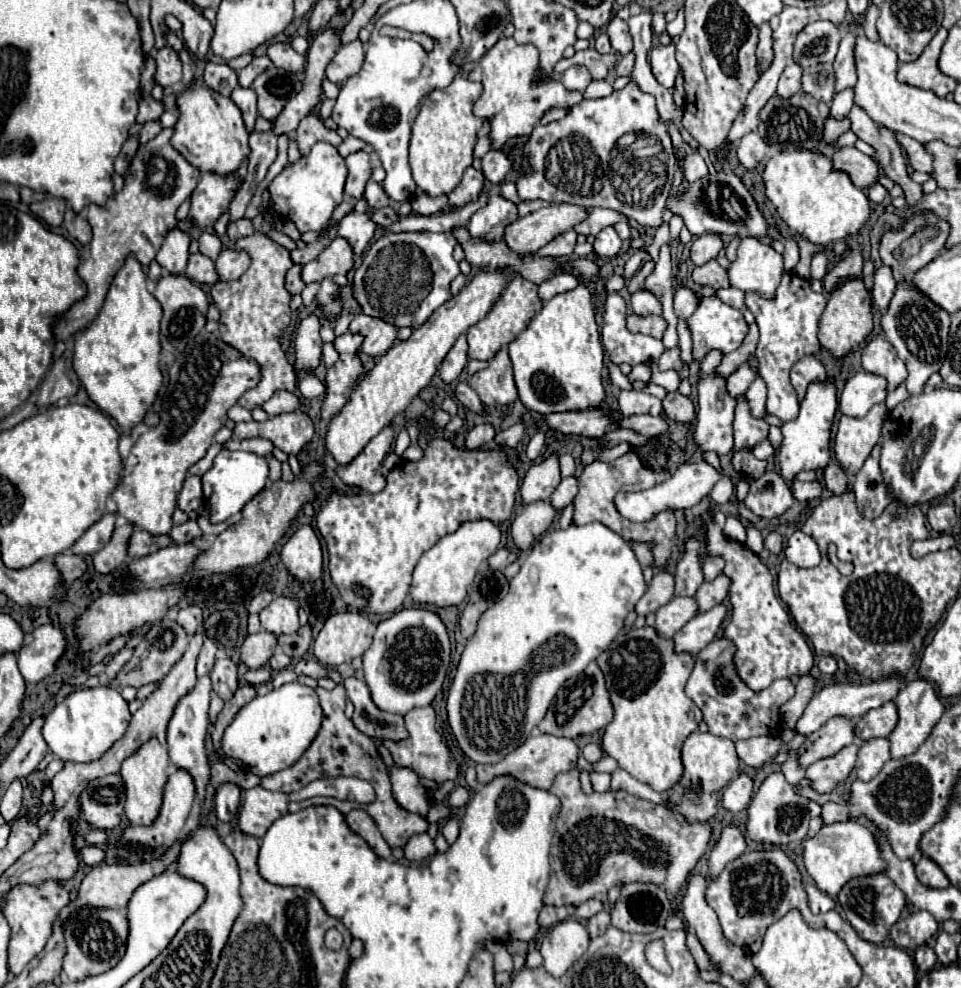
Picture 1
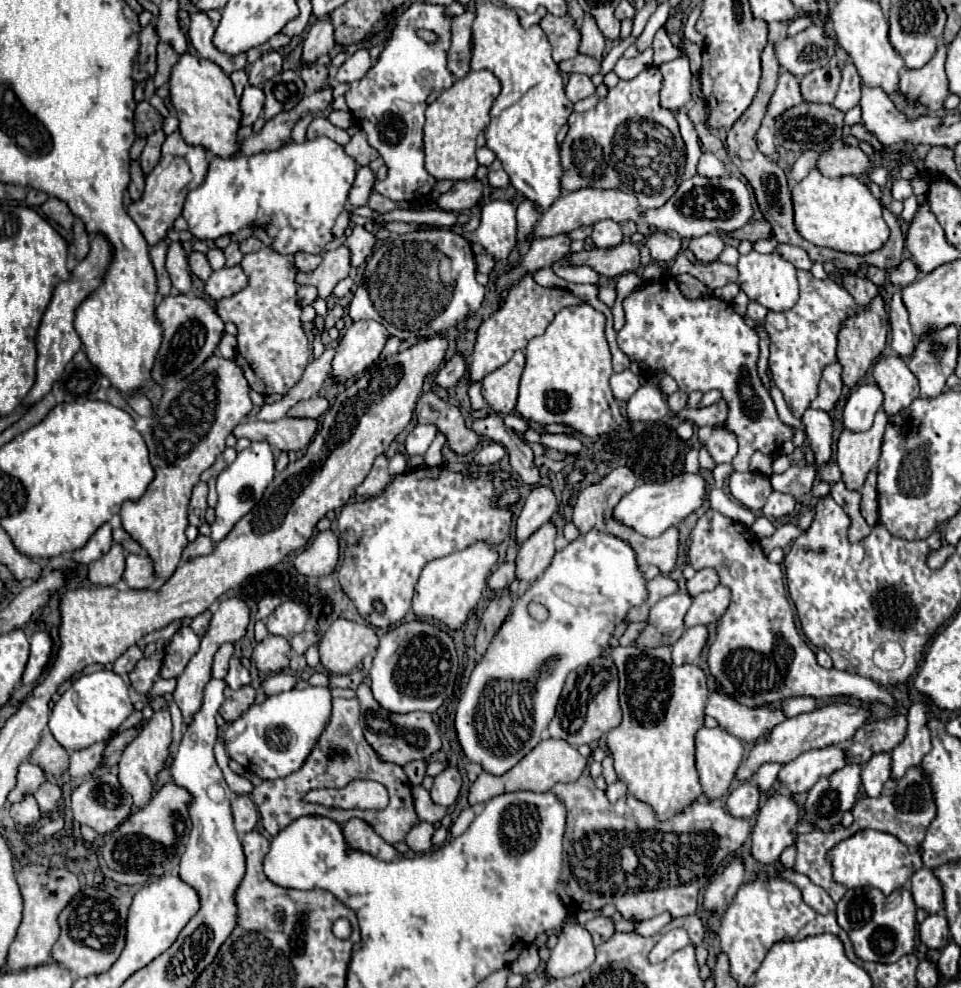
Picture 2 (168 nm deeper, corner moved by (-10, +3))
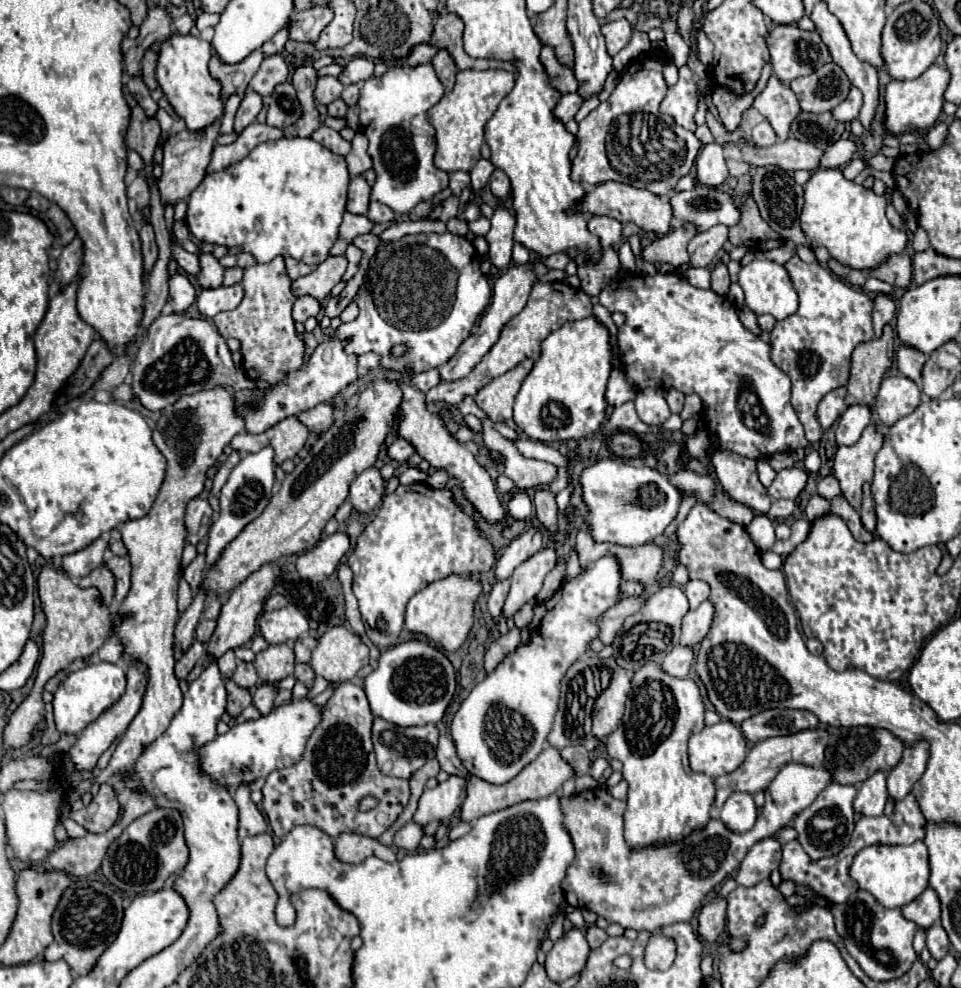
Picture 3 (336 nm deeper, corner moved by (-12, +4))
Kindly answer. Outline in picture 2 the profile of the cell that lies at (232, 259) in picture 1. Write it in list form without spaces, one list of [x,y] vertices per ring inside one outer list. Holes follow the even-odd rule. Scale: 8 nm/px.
[[[223,267],[221,271],[215,271],[203,287],[203,295],[213,301],[221,301],[225,297],[231,297],[233,293],[239,293],[247,285],[247,277],[241,267]]]

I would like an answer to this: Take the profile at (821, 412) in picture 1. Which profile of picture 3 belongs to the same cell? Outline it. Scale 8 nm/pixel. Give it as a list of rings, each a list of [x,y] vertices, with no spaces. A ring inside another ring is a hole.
[[[825,476],[825,478],[819,482],[817,492],[819,492],[821,496],[825,496],[827,500],[831,500],[831,496],[839,496],[839,494],[841,494],[839,480],[837,480],[835,476]]]

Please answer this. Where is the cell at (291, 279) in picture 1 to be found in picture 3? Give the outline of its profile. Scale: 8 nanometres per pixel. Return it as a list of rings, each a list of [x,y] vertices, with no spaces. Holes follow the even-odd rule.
[[[299,296],[293,304],[293,320],[305,322],[311,316],[317,316],[321,310],[321,302],[313,296]]]

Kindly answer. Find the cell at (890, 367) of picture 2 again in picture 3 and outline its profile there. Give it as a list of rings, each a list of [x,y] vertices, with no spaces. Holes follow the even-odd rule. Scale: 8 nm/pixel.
[[[903,374],[885,376],[877,392],[875,414],[881,424],[891,426],[895,420],[909,416],[919,406],[919,400],[921,390],[911,378]]]

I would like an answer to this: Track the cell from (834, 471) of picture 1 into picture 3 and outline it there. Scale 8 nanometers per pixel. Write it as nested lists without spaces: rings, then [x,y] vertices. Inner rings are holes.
[[[835,496],[831,500],[831,512],[837,514],[837,516],[841,516],[845,520],[845,524],[851,530],[851,534],[853,534],[855,540],[859,540],[859,542],[871,542],[875,538],[869,530],[865,530],[859,512],[843,496]]]

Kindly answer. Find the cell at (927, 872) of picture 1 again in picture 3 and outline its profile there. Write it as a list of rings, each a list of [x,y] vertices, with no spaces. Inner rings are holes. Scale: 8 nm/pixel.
[[[927,886],[921,896],[917,896],[913,902],[909,902],[907,906],[903,906],[903,916],[907,920],[913,920],[919,928],[927,930],[941,916],[937,892],[931,886]]]

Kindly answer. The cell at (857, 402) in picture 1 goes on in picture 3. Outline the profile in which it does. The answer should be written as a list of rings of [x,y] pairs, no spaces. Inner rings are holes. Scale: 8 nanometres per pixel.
[[[853,404],[849,406],[837,424],[837,444],[839,446],[851,446],[855,444],[863,430],[867,428],[867,424],[871,422],[871,408],[865,404]]]

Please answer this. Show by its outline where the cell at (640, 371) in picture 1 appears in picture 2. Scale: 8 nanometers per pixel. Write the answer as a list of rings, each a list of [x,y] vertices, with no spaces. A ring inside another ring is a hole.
[[[625,369],[621,373],[613,373],[611,377],[611,389],[613,389],[613,397],[617,401],[629,401],[629,397],[639,389],[639,375],[635,375],[633,371]]]

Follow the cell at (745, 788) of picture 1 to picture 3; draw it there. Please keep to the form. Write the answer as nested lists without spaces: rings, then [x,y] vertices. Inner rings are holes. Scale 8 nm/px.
[[[733,792],[723,804],[719,818],[733,832],[747,832],[753,828],[757,818],[757,806],[749,792]]]

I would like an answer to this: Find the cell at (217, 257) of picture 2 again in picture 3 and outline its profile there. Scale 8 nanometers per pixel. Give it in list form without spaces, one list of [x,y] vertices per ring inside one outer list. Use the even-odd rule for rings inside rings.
[[[209,252],[209,254],[201,254],[199,262],[201,262],[201,272],[197,276],[199,284],[203,288],[221,286],[223,284],[223,266],[219,264],[219,260]]]

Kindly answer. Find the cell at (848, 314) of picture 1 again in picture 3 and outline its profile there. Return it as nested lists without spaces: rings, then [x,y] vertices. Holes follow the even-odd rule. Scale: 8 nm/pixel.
[[[889,324],[883,328],[881,338],[861,342],[853,350],[845,404],[873,406],[879,384],[887,374],[887,370],[891,368],[893,354],[895,354],[895,342],[893,342],[893,328]]]

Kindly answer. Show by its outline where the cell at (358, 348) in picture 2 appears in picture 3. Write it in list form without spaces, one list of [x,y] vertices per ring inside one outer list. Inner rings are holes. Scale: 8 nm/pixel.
[[[331,338],[323,344],[319,344],[317,350],[307,360],[305,368],[287,376],[287,380],[283,380],[283,384],[235,392],[235,408],[245,418],[247,430],[265,432],[267,428],[271,428],[271,424],[277,424],[279,420],[283,420],[287,416],[297,416],[299,412],[305,412],[305,410],[333,398],[335,394],[345,390],[349,384],[353,384],[359,376],[359,372],[357,372],[359,356],[347,354],[345,346],[347,346],[345,340]]]

